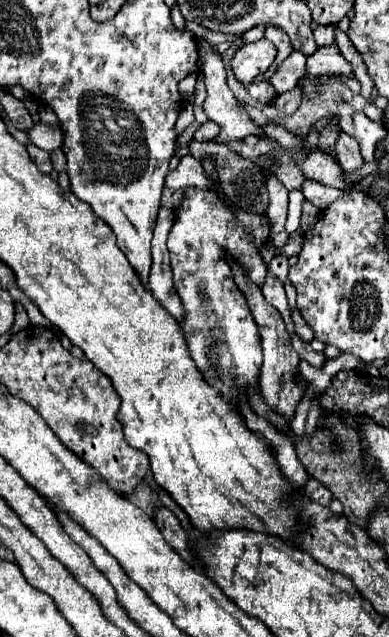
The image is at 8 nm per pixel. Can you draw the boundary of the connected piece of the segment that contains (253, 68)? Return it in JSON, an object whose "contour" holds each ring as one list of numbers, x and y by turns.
{"contour":[[266,38,252,44,244,44,232,58,234,78,240,84,248,86,256,76,264,74,272,66,274,58,276,58,276,48]]}

